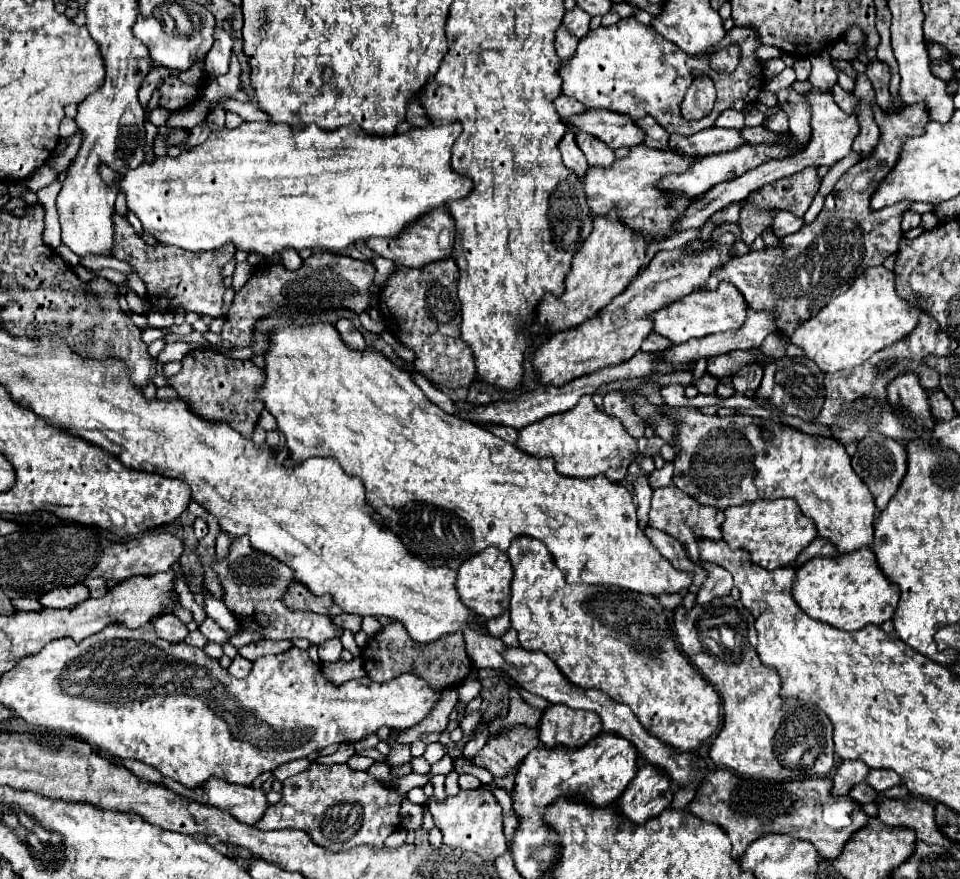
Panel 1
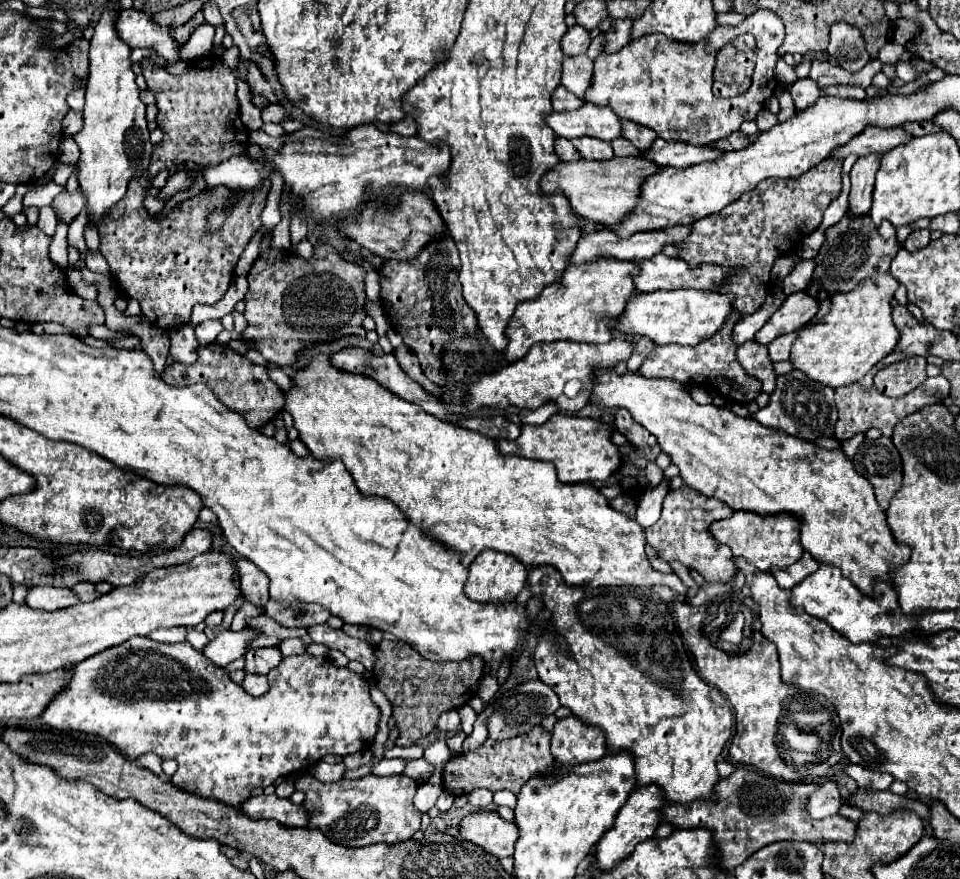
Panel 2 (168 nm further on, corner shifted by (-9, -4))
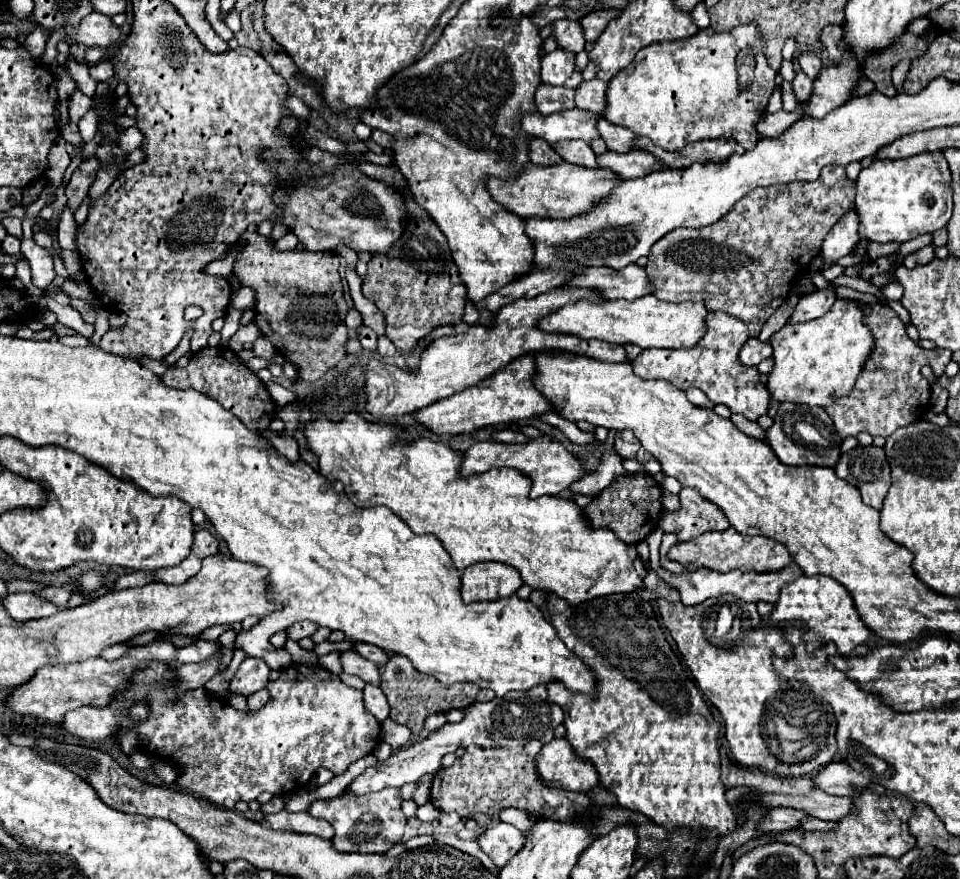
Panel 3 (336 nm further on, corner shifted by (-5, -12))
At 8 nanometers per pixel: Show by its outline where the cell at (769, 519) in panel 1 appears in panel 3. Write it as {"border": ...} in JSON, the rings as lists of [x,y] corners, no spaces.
{"border":[[[733,527],[725,531],[709,531],[691,541],[677,543],[669,549],[667,557],[683,563],[689,571],[695,571],[697,567],[709,567],[721,573],[733,569],[741,569],[741,571],[755,569],[759,573],[767,573],[767,571],[779,571],[791,563],[791,553],[787,553],[787,547],[783,547],[783,543],[771,541],[769,537],[743,537]]]}

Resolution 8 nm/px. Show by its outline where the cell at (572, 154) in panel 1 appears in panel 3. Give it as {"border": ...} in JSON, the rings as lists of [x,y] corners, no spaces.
{"border":[[[533,139],[531,141],[529,157],[531,157],[531,161],[535,165],[557,165],[557,163],[563,163],[563,157],[559,157],[559,153],[555,153],[555,149],[543,139]]]}

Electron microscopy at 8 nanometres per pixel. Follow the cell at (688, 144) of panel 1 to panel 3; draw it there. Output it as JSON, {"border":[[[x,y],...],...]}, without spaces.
{"border":[[[639,149],[629,153],[607,151],[599,155],[599,167],[619,173],[623,179],[637,179],[637,177],[649,175],[651,171],[663,169],[663,165],[659,165],[659,161],[651,157],[651,153],[639,153]]]}

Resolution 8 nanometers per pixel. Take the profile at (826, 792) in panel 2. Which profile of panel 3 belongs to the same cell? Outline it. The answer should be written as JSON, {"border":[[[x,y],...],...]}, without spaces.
{"border":[[[775,807],[769,811],[769,815],[759,823],[759,829],[763,833],[781,833],[787,829],[799,827],[801,819],[805,817],[799,809],[787,809],[787,807]]]}

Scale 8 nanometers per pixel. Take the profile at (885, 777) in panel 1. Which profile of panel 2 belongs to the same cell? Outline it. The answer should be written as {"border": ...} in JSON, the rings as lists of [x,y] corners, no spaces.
{"border":[[[847,765],[845,773],[851,775],[859,787],[863,789],[889,789],[889,785],[893,783],[893,777],[889,773],[879,773],[879,771],[869,771],[863,769],[861,765]]]}

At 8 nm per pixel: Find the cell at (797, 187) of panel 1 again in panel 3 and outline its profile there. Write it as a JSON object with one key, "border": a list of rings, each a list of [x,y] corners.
{"border":[[[827,165],[813,183],[795,181],[791,185],[753,189],[747,197],[735,203],[727,217],[721,217],[717,223],[703,229],[675,229],[653,245],[645,265],[647,275],[655,285],[653,295],[673,303],[705,301],[709,311],[725,311],[743,319],[749,327],[749,335],[759,337],[763,323],[787,299],[791,291],[791,277],[799,279],[807,273],[809,263],[821,253],[825,235],[853,205],[853,201],[855,183],[847,179],[845,169],[839,165]]]}

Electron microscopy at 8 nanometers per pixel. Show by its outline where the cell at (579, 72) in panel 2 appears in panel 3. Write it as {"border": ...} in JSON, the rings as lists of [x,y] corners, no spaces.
{"border":[[[593,79],[593,81],[583,81],[577,89],[575,89],[575,107],[591,111],[591,113],[599,113],[605,109],[605,89],[607,83]]]}

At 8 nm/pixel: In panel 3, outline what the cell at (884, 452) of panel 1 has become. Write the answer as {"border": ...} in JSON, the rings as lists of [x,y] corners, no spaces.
{"border":[[[857,445],[853,451],[839,457],[835,473],[843,481],[855,485],[867,505],[881,511],[891,487],[891,469],[883,447]]]}

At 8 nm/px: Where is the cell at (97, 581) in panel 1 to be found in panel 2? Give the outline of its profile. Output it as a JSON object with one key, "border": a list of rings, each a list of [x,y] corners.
{"border":[[[77,583],[71,589],[79,597],[79,601],[93,601],[95,597],[99,597],[99,593],[95,591],[95,585],[93,583]]]}

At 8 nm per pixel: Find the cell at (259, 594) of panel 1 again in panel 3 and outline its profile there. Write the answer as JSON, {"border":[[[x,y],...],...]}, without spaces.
{"border":[[[341,651],[339,659],[341,659],[341,665],[343,665],[345,673],[361,677],[365,683],[379,685],[377,665],[371,663],[371,661],[367,661],[367,659],[363,659],[363,657],[359,657],[357,651]]]}

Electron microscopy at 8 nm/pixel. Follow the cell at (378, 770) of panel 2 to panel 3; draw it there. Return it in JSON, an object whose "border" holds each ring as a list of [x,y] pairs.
{"border":[[[535,685],[529,691],[515,691],[507,693],[505,697],[495,697],[487,703],[475,703],[465,709],[465,717],[459,723],[445,723],[441,729],[433,731],[427,739],[411,745],[405,751],[393,753],[387,761],[377,763],[365,773],[361,773],[347,791],[365,795],[373,791],[381,791],[385,787],[403,787],[405,783],[419,781],[423,775],[433,775],[441,767],[441,759],[447,753],[455,753],[459,747],[479,745],[479,747],[517,747],[525,745],[531,739],[541,739],[547,729],[555,729],[563,723],[563,709],[549,701],[547,691],[543,685]]]}

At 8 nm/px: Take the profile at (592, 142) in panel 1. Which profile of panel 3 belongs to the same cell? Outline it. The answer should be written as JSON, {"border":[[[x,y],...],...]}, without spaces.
{"border":[[[559,141],[553,145],[553,149],[573,165],[583,165],[583,167],[597,167],[597,155],[585,141]]]}

